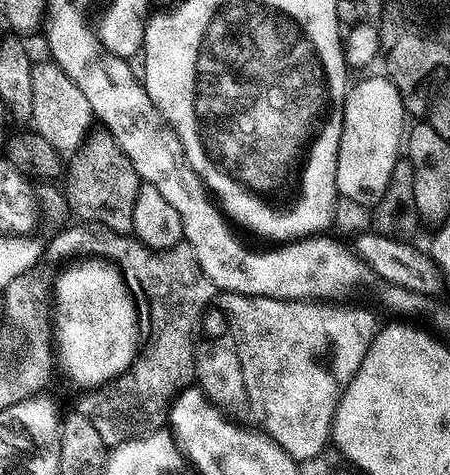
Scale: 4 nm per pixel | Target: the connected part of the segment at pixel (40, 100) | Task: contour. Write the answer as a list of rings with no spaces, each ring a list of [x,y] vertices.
[[[52,61],[38,62],[33,68],[31,77],[31,101],[33,102],[32,126],[37,134],[47,137],[51,145],[62,153],[81,150],[95,123],[91,105],[87,105],[87,97],[79,90],[79,85],[63,73],[63,69]]]

